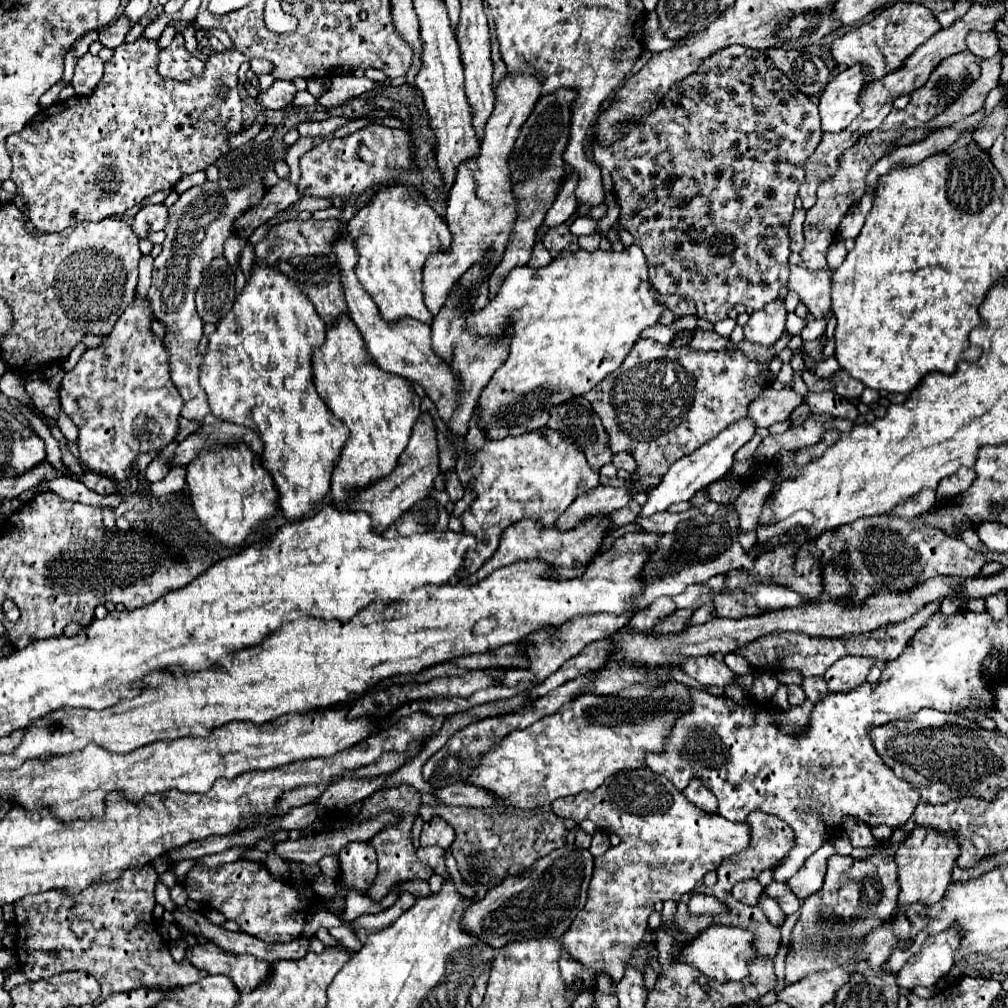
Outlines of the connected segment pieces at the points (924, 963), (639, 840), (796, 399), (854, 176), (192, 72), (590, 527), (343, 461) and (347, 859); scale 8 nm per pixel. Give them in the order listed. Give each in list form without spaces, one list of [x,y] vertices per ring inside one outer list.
[[[944,930],[944,934],[932,934],[932,938],[924,940],[920,952],[912,956],[898,972],[896,976],[898,986],[908,988],[908,990],[912,990],[914,986],[934,986],[954,966],[954,954],[958,948],[960,948],[960,934],[956,934],[956,930]]]
[[[624,770],[608,778],[594,792],[580,792],[576,796],[560,798],[552,804],[552,810],[560,818],[570,818],[574,822],[582,822],[590,818],[600,830],[614,832],[622,838],[618,846],[612,846],[604,856],[594,858],[594,874],[588,886],[586,906],[576,914],[576,922],[572,922],[568,934],[564,934],[564,946],[568,952],[578,958],[586,966],[596,966],[596,970],[604,970],[616,982],[622,980],[624,968],[632,952],[640,946],[642,936],[648,928],[648,916],[654,912],[654,904],[658,901],[680,901],[686,892],[694,892],[706,872],[718,870],[722,860],[732,854],[740,854],[750,846],[750,826],[746,822],[730,822],[720,814],[708,814],[700,808],[692,806],[682,792],[678,792],[668,778],[648,770]]]
[[[766,388],[750,406],[748,406],[748,418],[754,420],[756,426],[768,428],[774,422],[782,422],[790,416],[790,412],[802,404],[802,396],[794,390],[780,390]]]
[[[866,132],[866,134],[862,134],[862,136],[858,138],[858,142],[852,146],[852,149],[846,150],[846,152],[842,154],[838,172],[836,172],[824,186],[818,188],[818,200],[816,200],[816,204],[806,212],[806,220],[804,220],[803,225],[805,244],[804,250],[800,252],[800,256],[802,256],[802,266],[804,266],[806,270],[816,272],[816,270],[826,268],[828,246],[830,246],[832,240],[836,238],[838,224],[840,224],[842,218],[846,216],[848,208],[850,208],[852,204],[856,204],[856,202],[864,196],[864,176],[866,176],[866,172],[888,152],[888,146],[894,144],[896,140],[884,141],[884,139],[879,139],[879,136],[876,134]]]
[[[176,34],[172,44],[160,50],[158,72],[164,78],[172,78],[178,82],[186,82],[188,78],[196,78],[204,74],[204,60],[192,56],[184,46],[184,36]]]
[[[590,518],[582,526],[576,526],[574,530],[568,532],[558,532],[556,528],[544,528],[540,530],[534,520],[520,520],[512,526],[508,526],[508,532],[504,530],[502,540],[494,556],[482,566],[486,570],[486,576],[496,570],[509,564],[514,564],[518,560],[542,560],[550,564],[552,578],[576,578],[586,564],[594,558],[596,550],[600,548],[600,542],[606,536],[606,520],[602,518]]]
[[[340,318],[336,326],[328,326],[324,346],[314,352],[312,372],[320,398],[350,430],[350,438],[332,474],[332,504],[350,510],[350,500],[360,490],[394,470],[420,414],[420,396],[406,378],[384,374],[384,370],[372,366],[372,358],[368,358],[360,332],[350,318]]]
[[[350,842],[338,852],[340,860],[340,876],[346,880],[350,888],[366,894],[366,888],[372,884],[378,866],[376,852],[368,842]]]

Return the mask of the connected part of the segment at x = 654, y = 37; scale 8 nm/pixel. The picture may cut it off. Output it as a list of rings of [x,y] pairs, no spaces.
[[[648,12],[646,18],[644,18],[644,46],[646,46],[650,52],[664,52],[664,50],[674,48],[674,44],[676,44],[674,40],[666,38],[666,36],[660,32],[656,12]]]

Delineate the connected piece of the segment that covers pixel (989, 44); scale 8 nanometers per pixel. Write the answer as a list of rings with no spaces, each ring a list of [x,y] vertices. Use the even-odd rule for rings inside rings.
[[[984,32],[984,34],[968,34],[968,48],[972,54],[980,58],[992,58],[992,54],[998,52],[996,46],[996,34],[994,32]]]

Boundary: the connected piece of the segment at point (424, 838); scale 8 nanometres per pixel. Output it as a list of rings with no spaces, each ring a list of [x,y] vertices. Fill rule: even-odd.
[[[432,818],[432,822],[424,822],[420,834],[420,846],[440,846],[448,848],[454,842],[454,830],[444,818]]]

